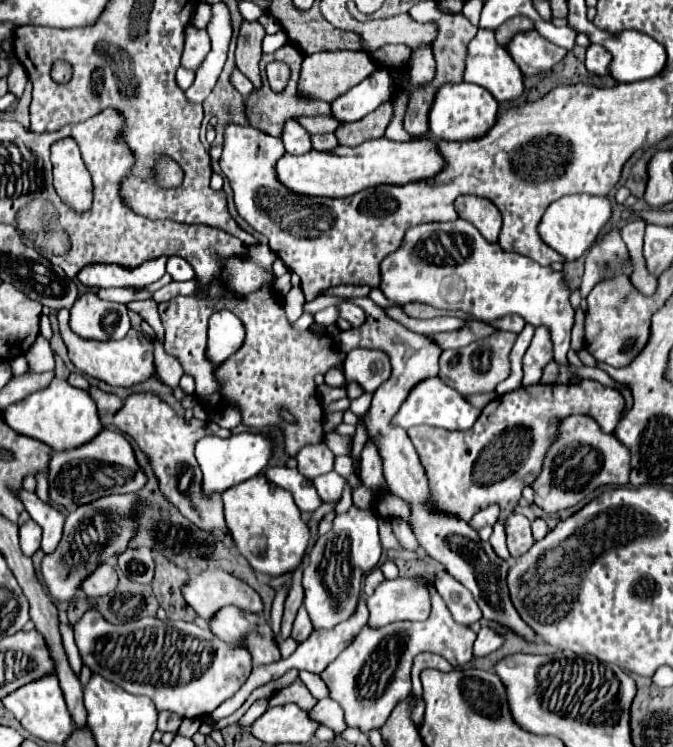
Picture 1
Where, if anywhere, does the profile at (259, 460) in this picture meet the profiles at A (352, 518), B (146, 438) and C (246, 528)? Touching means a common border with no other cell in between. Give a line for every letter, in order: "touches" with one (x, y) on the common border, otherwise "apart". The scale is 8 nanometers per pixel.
A: apart
B: touches (200, 466)
C: touches (239, 482)

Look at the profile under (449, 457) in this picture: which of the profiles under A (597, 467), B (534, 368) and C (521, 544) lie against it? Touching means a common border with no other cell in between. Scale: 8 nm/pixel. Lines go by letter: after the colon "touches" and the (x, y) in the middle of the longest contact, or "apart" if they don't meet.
A: touches (557, 433)
B: touches (531, 384)
C: touches (506, 536)

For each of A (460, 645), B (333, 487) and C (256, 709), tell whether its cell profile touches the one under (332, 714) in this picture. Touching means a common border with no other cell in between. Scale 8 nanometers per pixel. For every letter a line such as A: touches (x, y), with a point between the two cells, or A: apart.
A: touches (341, 708)
B: apart
C: apart

